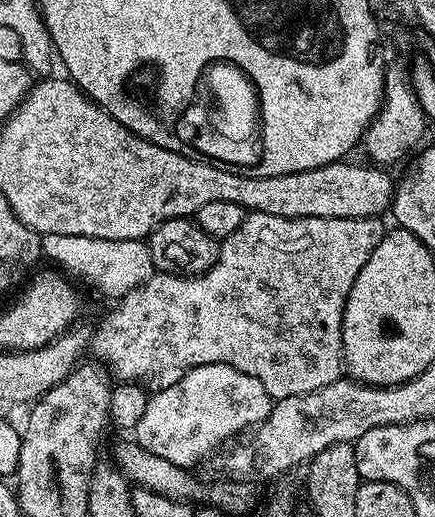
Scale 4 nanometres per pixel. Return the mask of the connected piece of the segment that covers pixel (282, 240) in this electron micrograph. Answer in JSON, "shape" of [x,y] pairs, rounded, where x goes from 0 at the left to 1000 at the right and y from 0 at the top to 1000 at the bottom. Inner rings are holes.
{"shape":[[[568,410],[559,420],[554,437],[545,437],[545,445],[536,445],[536,453],[526,453],[526,460],[517,460],[503,474],[503,497],[499,507],[467,534],[391,534],[384,526],[370,526],[343,536],[338,544],[320,557],[303,561],[283,578],[276,578],[264,598],[230,623],[228,629],[216,629],[209,644],[209,663],[205,681],[225,702],[234,704],[246,714],[248,721],[267,737],[299,739],[320,743],[338,752],[340,760],[354,762],[370,754],[389,754],[389,747],[398,747],[398,739],[407,739],[430,721],[437,712],[453,708],[471,708],[474,704],[515,704],[517,708],[536,708],[536,716],[554,716],[563,723],[572,723],[582,731],[591,731],[591,739],[600,739],[600,747],[609,747],[609,754],[618,760],[625,776],[644,774],[646,770],[674,770],[674,762],[710,762],[720,754],[738,754],[738,747],[756,747],[756,739],[782,733],[791,725],[793,706],[789,700],[789,609],[793,607],[793,584],[802,576],[802,561],[811,561],[811,545],[821,545],[821,530],[830,530],[830,515],[839,515],[839,507],[848,507],[848,491],[857,491],[857,484],[867,484],[867,468],[876,468],[885,447],[883,427],[867,418],[848,422],[655,422],[653,418],[630,418],[628,414],[600,414],[598,410]]]}

